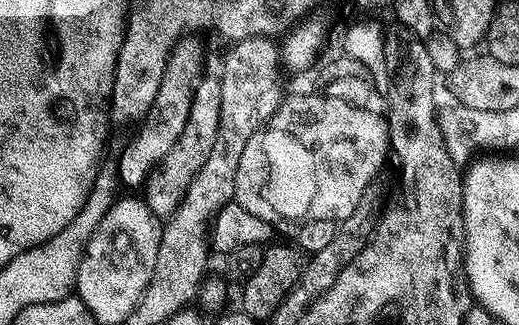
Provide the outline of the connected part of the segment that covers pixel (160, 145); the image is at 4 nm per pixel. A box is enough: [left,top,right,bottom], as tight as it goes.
[116,42,204,189]

